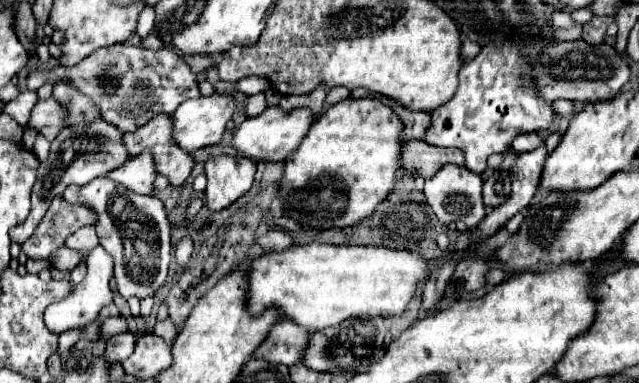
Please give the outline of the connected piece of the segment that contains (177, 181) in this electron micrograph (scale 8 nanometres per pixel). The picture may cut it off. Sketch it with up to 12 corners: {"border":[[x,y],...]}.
{"border":[[169,115],[123,135],[127,157],[151,151],[155,171],[181,187],[193,159],[171,141]]}

